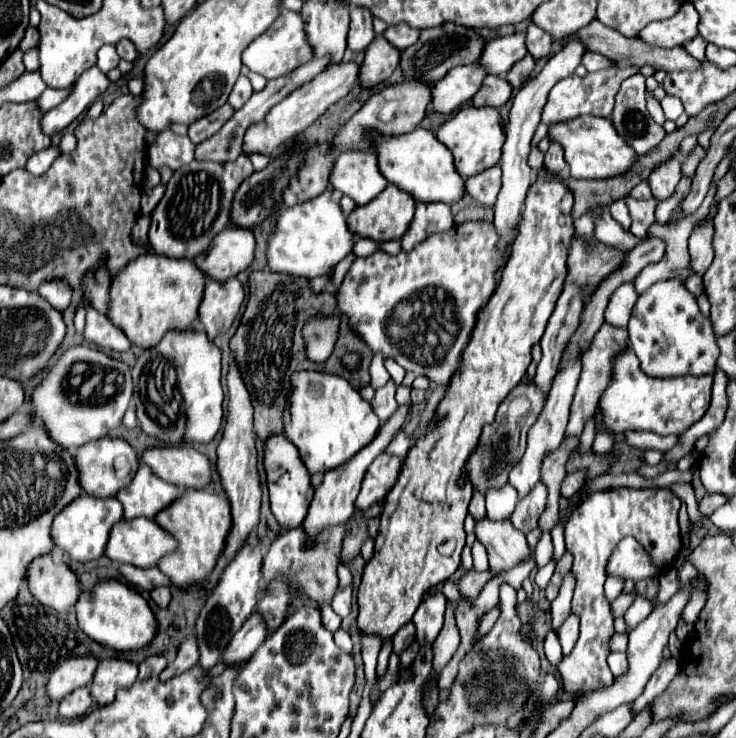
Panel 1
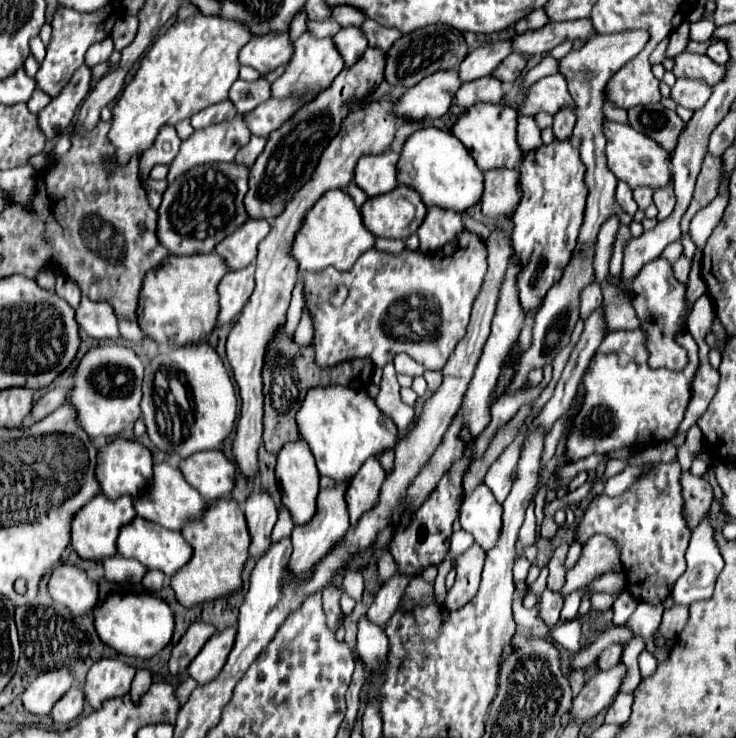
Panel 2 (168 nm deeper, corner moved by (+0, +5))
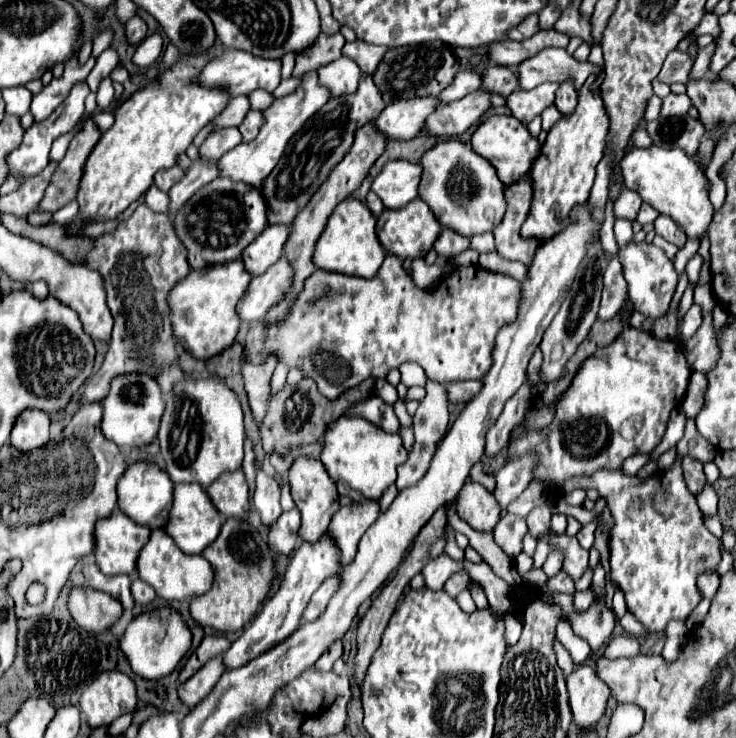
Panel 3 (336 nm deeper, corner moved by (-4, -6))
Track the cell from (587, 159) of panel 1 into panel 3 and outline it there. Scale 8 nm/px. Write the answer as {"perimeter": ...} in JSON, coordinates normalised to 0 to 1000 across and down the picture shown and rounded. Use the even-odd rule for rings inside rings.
{"perimeter":[[[860,198],[844,217],[844,230],[849,244],[846,252],[863,255],[871,271],[885,276],[895,290],[912,293],[931,312],[933,320],[942,322],[961,320],[961,309],[969,295],[969,279],[961,263],[961,238],[939,211],[933,211],[923,201],[906,203],[895,198],[882,201]]]}

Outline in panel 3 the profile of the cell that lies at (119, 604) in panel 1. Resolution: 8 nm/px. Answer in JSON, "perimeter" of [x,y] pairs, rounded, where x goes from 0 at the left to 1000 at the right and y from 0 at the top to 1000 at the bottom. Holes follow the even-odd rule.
{"perimeter":[[[221,821],[183,835],[170,851],[167,864],[162,867],[162,878],[170,886],[178,908],[200,921],[216,921],[232,913],[243,900],[243,894],[257,881],[257,875],[260,875],[260,856],[249,843],[246,832],[232,821]]]}

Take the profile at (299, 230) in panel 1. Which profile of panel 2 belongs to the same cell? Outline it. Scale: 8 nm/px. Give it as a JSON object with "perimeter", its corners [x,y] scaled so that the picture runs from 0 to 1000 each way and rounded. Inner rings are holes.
{"perimeter":[[[444,259],[417,289],[412,308],[406,310],[398,332],[398,343],[406,354],[406,367],[433,367],[452,359],[461,367],[471,367],[482,359],[493,340],[507,337],[510,318],[493,305],[490,289],[480,270],[463,259]]]}

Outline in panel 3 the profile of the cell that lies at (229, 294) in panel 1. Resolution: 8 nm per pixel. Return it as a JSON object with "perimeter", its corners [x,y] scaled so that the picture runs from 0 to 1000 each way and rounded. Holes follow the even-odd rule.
{"perimeter":[[[382,350],[363,369],[341,377],[338,390],[330,398],[330,407],[325,407],[322,412],[325,434],[330,439],[346,439],[349,434],[357,434],[363,420],[374,415],[393,393],[395,374],[398,366],[393,363],[390,352]]]}

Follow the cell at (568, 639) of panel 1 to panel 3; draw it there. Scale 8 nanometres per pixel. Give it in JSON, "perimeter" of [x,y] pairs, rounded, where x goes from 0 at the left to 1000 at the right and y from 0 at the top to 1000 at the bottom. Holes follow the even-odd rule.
{"perimeter":[[[768,724],[751,726],[751,737],[754,737],[754,743],[762,743],[768,748],[765,772],[779,786],[787,786],[800,772],[800,745],[792,745],[784,737],[784,729],[773,729]]]}

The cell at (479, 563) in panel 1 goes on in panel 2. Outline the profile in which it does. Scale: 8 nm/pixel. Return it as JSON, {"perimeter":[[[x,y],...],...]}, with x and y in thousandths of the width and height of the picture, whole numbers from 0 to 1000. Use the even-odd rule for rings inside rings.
{"perimeter":[[[643,738],[635,749],[621,755],[618,760],[618,793],[607,804],[607,822],[624,825],[629,817],[645,809],[651,787],[654,787],[654,771],[659,760],[659,747],[654,747],[648,738]]]}

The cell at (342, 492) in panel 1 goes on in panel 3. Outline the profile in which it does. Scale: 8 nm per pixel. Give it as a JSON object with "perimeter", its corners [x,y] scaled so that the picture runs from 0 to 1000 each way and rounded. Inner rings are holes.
{"perimeter":[[[442,721],[436,726],[436,732],[431,732],[428,737],[417,737],[409,734],[406,743],[401,745],[401,753],[385,780],[385,789],[379,794],[379,799],[374,802],[374,808],[368,813],[360,816],[357,827],[352,829],[352,835],[341,843],[341,848],[327,859],[327,864],[322,864],[314,878],[303,886],[303,894],[308,894],[308,905],[325,905],[336,897],[341,897],[344,892],[349,892],[352,886],[363,883],[365,878],[371,878],[374,873],[385,870],[390,862],[395,862],[395,856],[401,856],[401,851],[409,846],[409,832],[420,816],[420,810],[425,808],[428,797],[433,797],[433,791],[450,780],[455,780],[461,775],[463,764],[461,764],[461,743],[455,743],[455,732],[450,732],[450,721]]]}

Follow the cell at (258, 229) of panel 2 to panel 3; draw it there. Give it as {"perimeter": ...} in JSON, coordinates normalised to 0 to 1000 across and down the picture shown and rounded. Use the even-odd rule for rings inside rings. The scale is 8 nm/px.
{"perimeter":[[[385,304],[363,306],[333,339],[330,358],[341,374],[357,371],[365,360],[371,360],[385,347],[385,331],[393,320],[393,309]]]}

